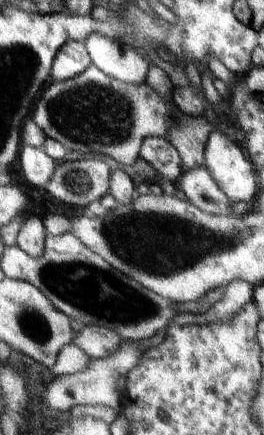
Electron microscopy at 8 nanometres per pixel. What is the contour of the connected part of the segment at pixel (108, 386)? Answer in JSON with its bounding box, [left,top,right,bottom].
[40,340,144,414]

